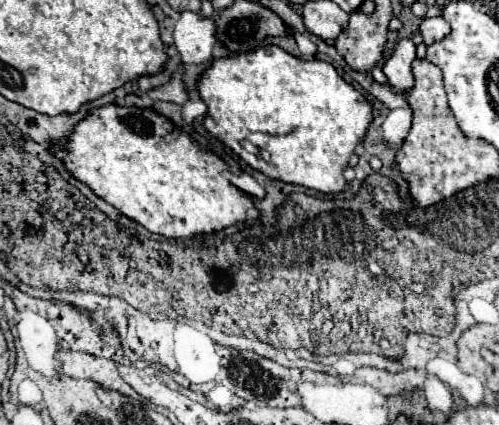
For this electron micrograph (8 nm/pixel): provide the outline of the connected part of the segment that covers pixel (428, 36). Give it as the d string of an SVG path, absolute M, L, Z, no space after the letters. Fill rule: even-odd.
M432 17L432 19L422 19L420 25L420 33L424 37L426 45L432 45L434 41L440 41L442 37L446 37L450 31L448 23L442 17Z

